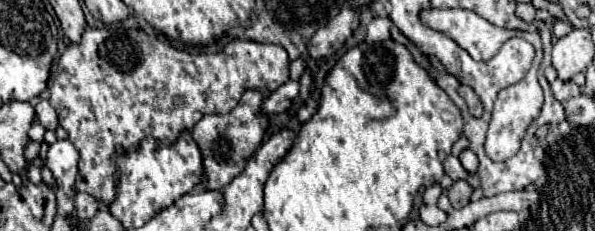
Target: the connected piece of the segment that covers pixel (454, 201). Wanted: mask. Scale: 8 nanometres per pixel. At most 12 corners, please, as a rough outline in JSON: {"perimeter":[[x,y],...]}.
{"perimeter":[[457,181],[447,191],[453,209],[469,203],[473,189]]}

